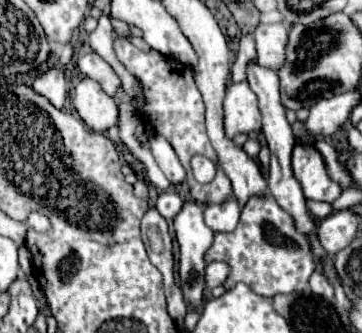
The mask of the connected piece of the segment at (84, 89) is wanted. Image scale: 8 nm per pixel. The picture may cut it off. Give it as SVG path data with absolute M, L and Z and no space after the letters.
M81 79L73 91L73 105L79 117L97 133L105 133L117 123L117 105L103 93L95 79Z

